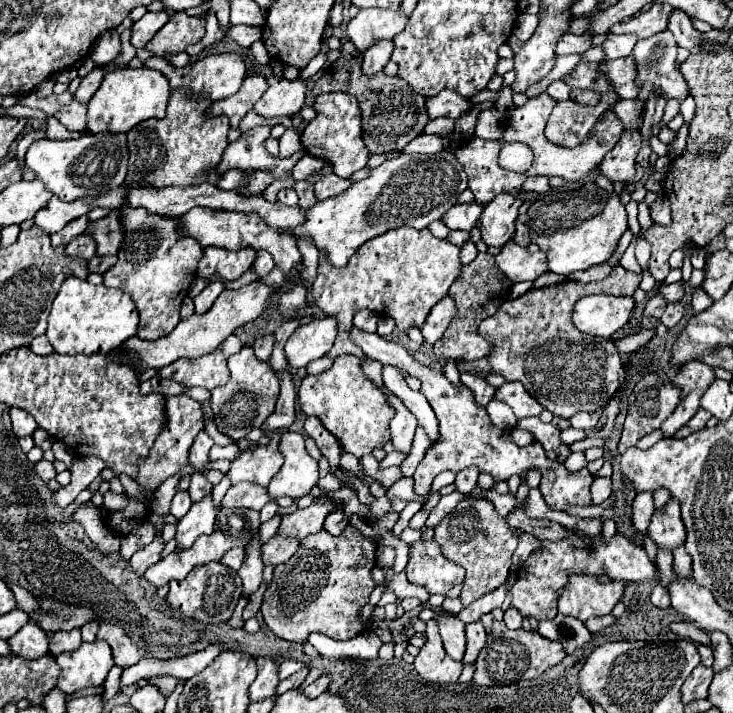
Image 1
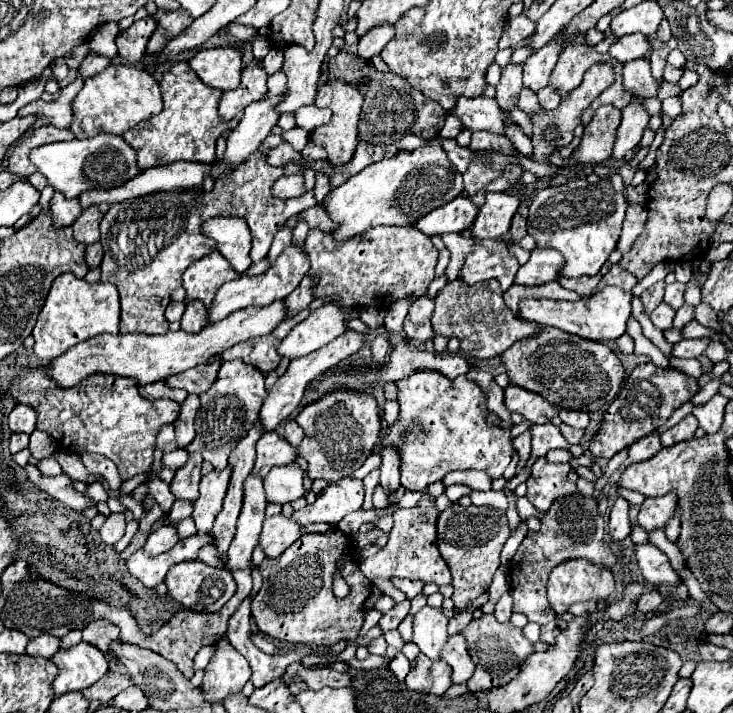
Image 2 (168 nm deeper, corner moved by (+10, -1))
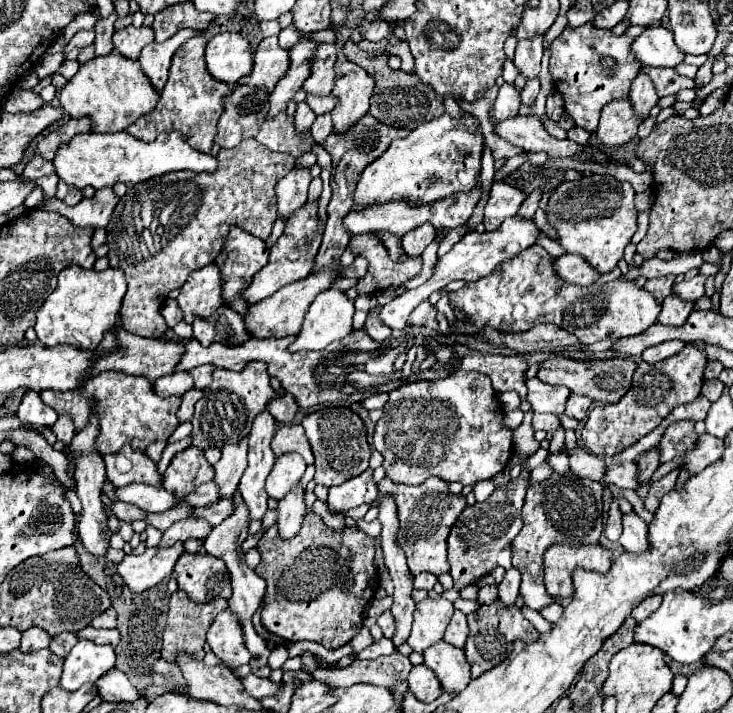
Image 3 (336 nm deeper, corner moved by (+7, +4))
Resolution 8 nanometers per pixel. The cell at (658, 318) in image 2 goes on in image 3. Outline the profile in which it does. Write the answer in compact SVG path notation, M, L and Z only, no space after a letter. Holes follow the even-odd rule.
M671 293L667 299L663 299L663 309L659 313L659 323L681 327L687 321L687 317L691 315L693 309L695 309L695 303L685 301L679 295Z

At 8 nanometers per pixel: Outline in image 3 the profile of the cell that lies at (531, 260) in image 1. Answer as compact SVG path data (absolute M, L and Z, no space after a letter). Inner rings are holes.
M563 255L555 259L555 271L563 281L575 285L591 285L601 277L601 273L579 255Z

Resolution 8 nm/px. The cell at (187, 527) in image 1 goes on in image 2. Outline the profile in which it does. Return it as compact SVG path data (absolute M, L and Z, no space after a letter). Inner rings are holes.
M228 468L224 472L212 470L210 474L202 476L200 496L194 502L194 510L192 510L192 520L198 528L198 534L208 534L212 530L212 524L218 512L222 510L222 500L228 488L228 478L230 478Z

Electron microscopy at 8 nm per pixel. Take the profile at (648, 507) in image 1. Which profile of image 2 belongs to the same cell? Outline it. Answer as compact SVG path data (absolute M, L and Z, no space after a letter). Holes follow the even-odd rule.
M616 498L614 506L612 506L612 512L610 512L610 522L608 522L608 528L610 528L610 536L614 540L624 540L626 536L630 536L630 520L628 520L628 510L630 510L630 504L624 500L624 498Z

